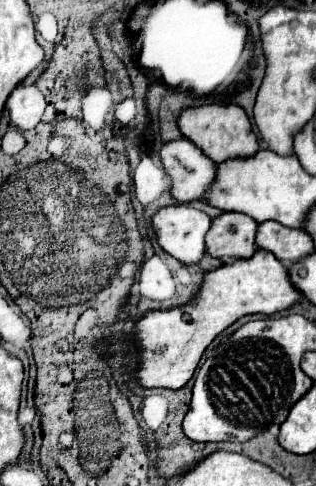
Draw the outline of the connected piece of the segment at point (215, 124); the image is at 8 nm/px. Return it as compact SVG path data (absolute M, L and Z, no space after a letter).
M207 104L197 108L187 108L179 116L179 130L183 132L185 138L193 140L217 164L233 160L233 158L251 158L261 150L245 110L235 104L229 104L229 106Z

